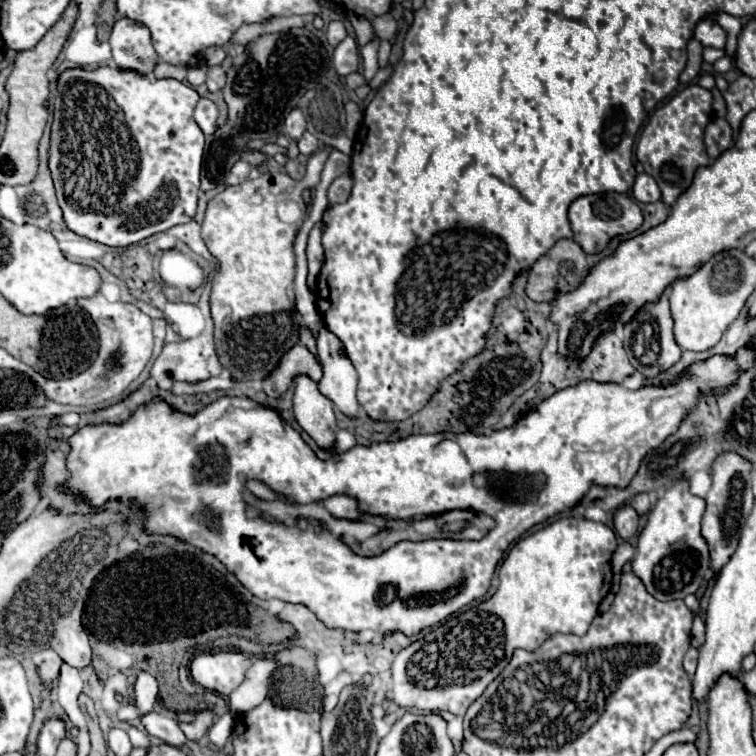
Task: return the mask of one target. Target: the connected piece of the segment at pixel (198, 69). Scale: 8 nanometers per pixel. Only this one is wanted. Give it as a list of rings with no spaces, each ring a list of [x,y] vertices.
[[[194,66],[188,68],[188,84],[190,86],[200,86],[206,80],[206,66]]]

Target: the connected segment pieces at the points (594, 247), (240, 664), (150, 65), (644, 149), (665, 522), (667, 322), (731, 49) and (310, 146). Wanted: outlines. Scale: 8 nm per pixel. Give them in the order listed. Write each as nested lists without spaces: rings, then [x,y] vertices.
[[[616,192],[576,198],[570,204],[568,218],[572,222],[574,240],[582,246],[582,250],[586,254],[600,254],[614,236],[630,234],[630,232],[638,230],[642,226],[642,222],[644,222],[640,206],[628,194],[616,194]]]
[[[220,650],[220,652],[214,652],[214,654],[196,654],[192,660],[190,660],[190,678],[200,684],[202,688],[210,690],[210,692],[216,692],[220,696],[230,696],[242,682],[244,682],[244,676],[246,676],[246,670],[252,666],[252,660],[250,656],[246,656],[244,652],[228,652],[228,650]]]
[[[130,18],[116,20],[112,36],[110,36],[110,46],[112,46],[112,58],[120,70],[134,70],[142,76],[150,76],[154,72],[156,64],[160,62],[160,58],[152,46],[152,40],[150,40],[150,30]]]
[[[690,84],[682,92],[678,92],[670,102],[660,106],[644,126],[638,146],[636,146],[636,156],[644,164],[646,174],[650,174],[660,190],[662,190],[662,202],[666,206],[672,206],[676,198],[690,186],[694,172],[700,166],[708,166],[710,158],[706,154],[704,146],[704,128],[710,122],[712,116],[712,92],[698,86]]]
[[[678,480],[666,490],[664,498],[648,514],[648,522],[640,532],[632,572],[644,582],[656,600],[676,600],[694,594],[710,570],[708,546],[700,534],[700,522],[706,502],[688,492],[688,482]]]
[[[668,288],[662,292],[662,298],[658,302],[650,302],[650,306],[642,306],[638,314],[630,322],[624,324],[624,350],[634,364],[636,370],[640,370],[646,378],[652,378],[666,368],[670,368],[674,362],[680,360],[680,346],[674,342],[674,320],[670,316],[670,304],[668,304]]]
[[[716,14],[712,16],[714,20],[718,20],[718,24],[728,32],[728,42],[726,42],[726,56],[734,56],[736,46],[738,46],[738,30],[744,26],[738,18],[728,16],[728,14]]]
[[[310,132],[302,134],[302,138],[298,140],[298,150],[300,150],[300,154],[304,154],[304,156],[312,156],[318,148],[320,148],[320,142],[318,142]]]

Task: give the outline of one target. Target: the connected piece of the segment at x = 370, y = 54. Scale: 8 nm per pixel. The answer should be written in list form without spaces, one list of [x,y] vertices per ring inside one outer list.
[[[374,38],[368,42],[368,46],[360,48],[360,56],[362,56],[362,64],[364,64],[364,78],[372,80],[374,74],[378,72],[378,46],[380,40]]]

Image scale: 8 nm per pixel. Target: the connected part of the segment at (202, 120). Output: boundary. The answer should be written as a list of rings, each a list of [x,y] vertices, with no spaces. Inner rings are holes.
[[[202,98],[196,104],[196,116],[194,118],[196,118],[196,122],[204,134],[212,134],[216,130],[216,116],[218,116],[218,108],[212,100]]]

